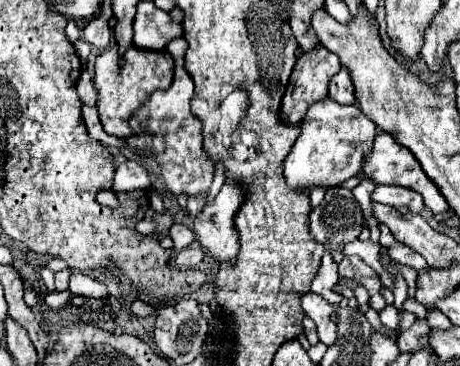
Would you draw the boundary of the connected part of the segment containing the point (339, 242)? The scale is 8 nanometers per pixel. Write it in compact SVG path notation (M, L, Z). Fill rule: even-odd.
M327 189L325 199L311 213L309 233L317 243L329 245L333 259L339 263L343 247L359 237L363 231L363 213L349 189Z

